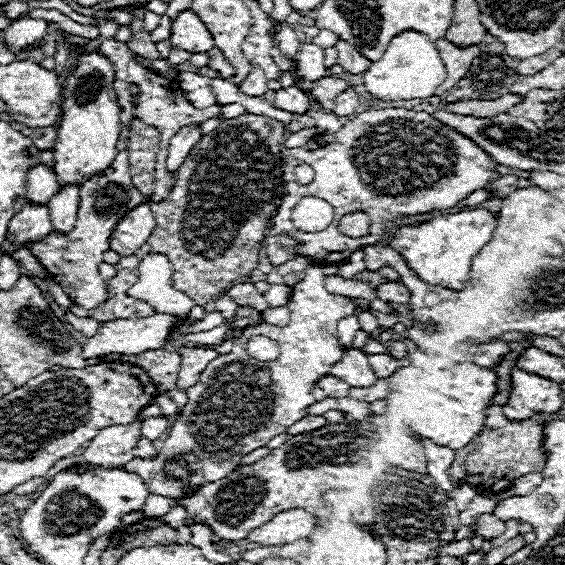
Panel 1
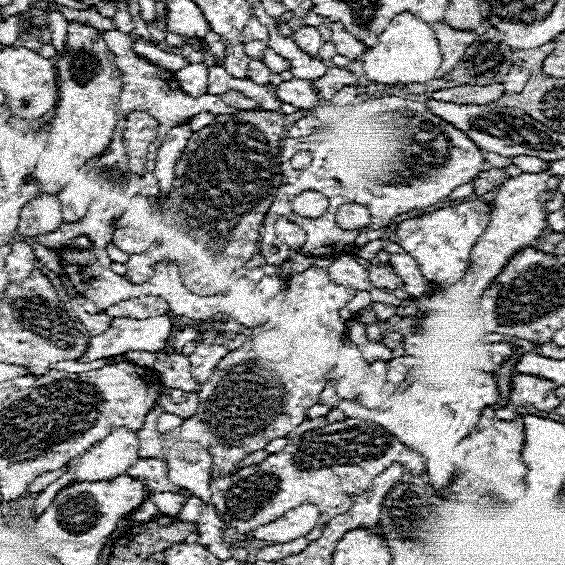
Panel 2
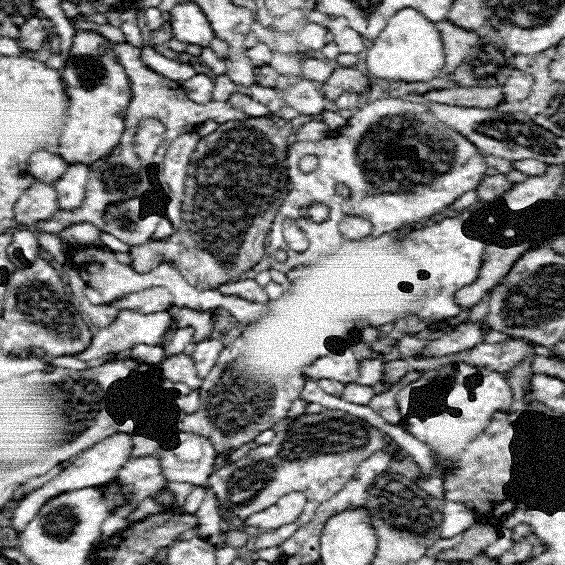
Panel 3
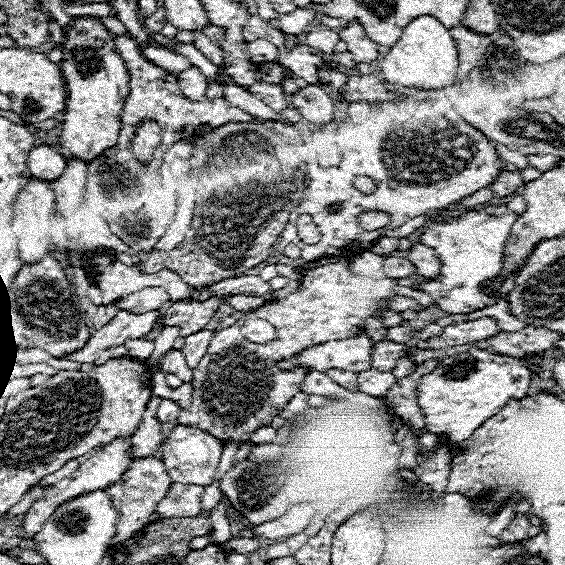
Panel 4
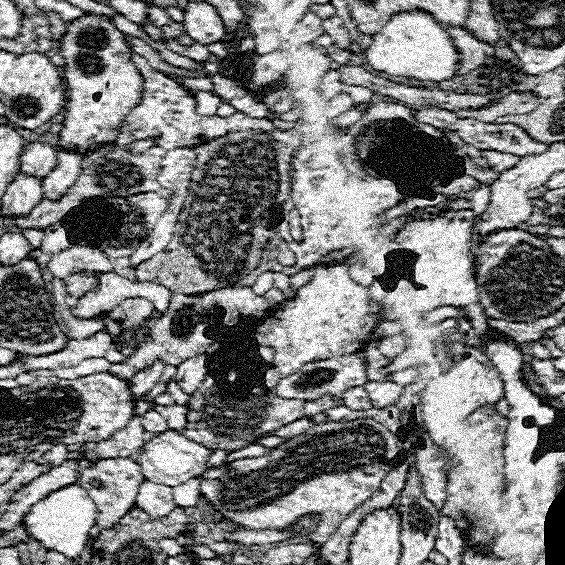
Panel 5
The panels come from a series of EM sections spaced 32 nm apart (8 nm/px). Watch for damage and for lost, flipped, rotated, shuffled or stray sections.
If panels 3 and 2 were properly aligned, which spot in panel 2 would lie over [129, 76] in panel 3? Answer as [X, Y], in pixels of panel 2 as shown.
[122, 66]

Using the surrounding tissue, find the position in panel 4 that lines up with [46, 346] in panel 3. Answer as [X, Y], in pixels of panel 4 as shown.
[48, 348]

